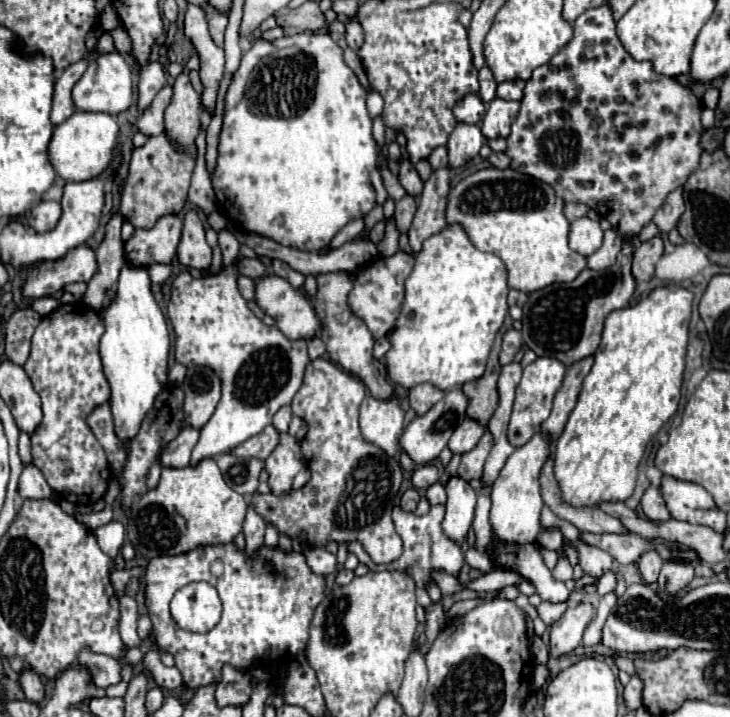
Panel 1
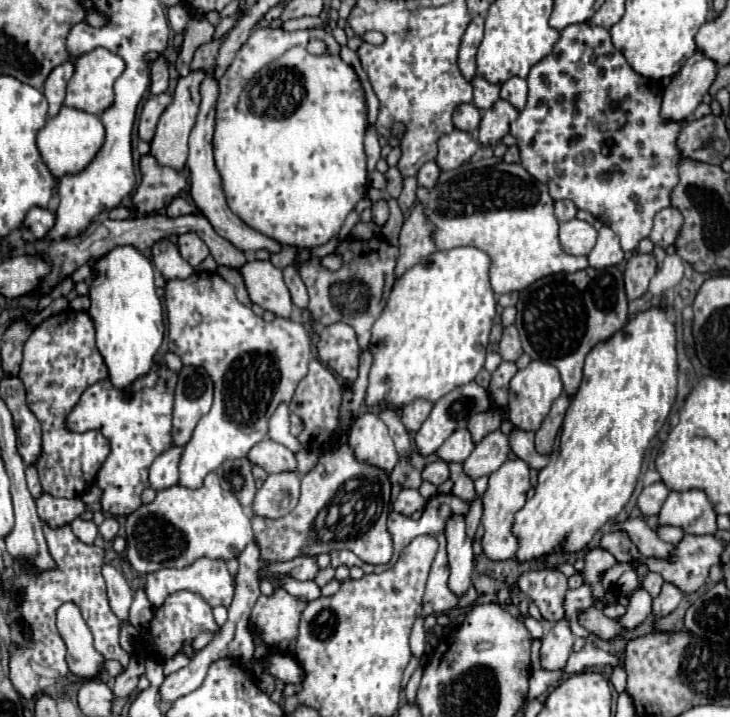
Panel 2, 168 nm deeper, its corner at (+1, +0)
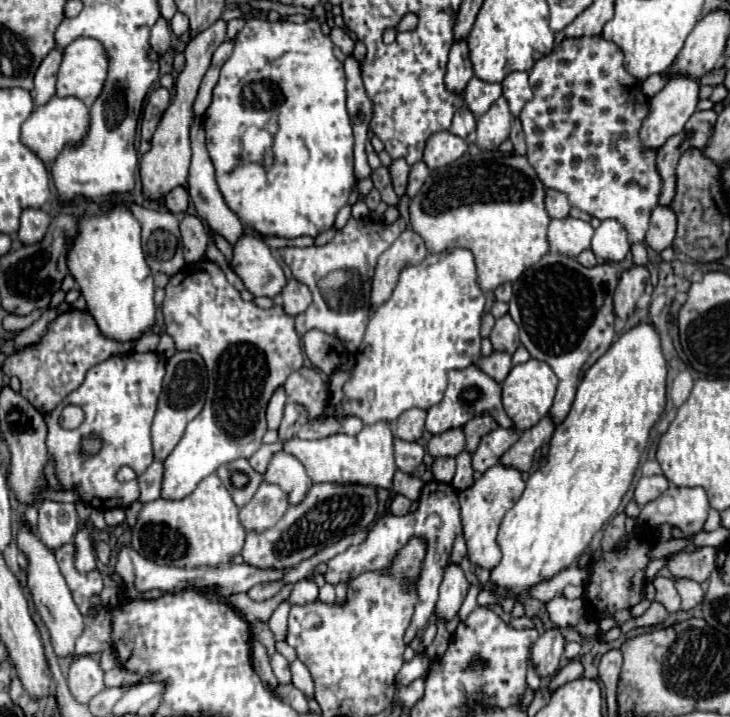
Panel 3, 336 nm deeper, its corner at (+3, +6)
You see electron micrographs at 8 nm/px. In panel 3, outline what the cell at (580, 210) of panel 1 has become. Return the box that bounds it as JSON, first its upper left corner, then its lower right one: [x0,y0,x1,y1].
[545,188,571,218]

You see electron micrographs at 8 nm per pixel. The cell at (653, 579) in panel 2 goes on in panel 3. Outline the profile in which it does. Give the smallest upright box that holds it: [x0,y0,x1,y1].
[653,576,681,614]

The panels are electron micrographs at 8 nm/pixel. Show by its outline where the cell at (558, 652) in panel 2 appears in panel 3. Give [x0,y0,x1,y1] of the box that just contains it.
[531,628,565,678]

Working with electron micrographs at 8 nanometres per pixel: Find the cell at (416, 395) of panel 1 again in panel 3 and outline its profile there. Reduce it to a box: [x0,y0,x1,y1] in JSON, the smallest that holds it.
[389,408,425,442]

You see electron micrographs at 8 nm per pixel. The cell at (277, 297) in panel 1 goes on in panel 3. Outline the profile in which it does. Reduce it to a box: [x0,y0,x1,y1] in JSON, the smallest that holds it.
[231,234,287,298]

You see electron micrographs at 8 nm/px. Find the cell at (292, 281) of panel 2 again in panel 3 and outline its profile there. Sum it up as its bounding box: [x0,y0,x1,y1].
[281,280,311,316]

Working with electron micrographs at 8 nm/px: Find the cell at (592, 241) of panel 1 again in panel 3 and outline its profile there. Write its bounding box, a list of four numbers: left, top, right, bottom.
[547,216,593,258]

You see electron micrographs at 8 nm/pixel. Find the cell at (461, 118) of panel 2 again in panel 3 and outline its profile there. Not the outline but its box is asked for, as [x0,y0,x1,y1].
[449,108,475,138]

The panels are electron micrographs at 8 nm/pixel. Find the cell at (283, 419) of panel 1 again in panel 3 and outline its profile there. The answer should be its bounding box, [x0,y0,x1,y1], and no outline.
[267,386,287,430]

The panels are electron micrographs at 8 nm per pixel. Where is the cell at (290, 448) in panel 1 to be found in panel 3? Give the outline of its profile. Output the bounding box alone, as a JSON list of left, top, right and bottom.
[239,482,289,532]

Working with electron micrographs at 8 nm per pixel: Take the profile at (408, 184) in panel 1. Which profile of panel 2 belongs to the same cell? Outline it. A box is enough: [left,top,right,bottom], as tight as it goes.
[385,168,403,198]

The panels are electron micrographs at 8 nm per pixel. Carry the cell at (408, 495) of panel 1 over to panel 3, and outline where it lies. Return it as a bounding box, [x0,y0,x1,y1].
[391,494,411,516]

